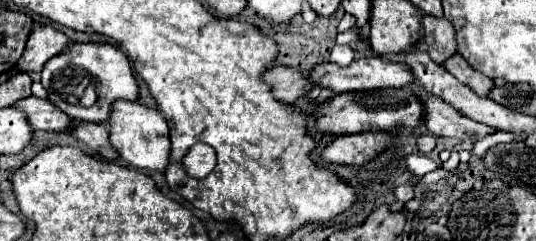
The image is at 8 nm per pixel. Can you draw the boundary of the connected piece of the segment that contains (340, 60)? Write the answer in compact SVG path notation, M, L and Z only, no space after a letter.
M336 44L336 46L332 48L330 62L336 62L336 64L340 64L340 66L348 66L352 60L354 60L354 52L352 52L350 46L340 46L340 44Z

